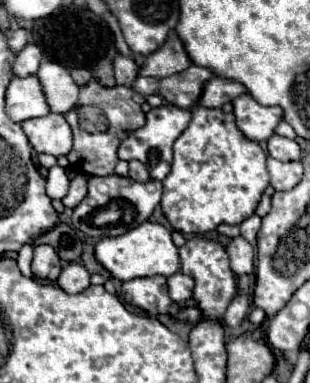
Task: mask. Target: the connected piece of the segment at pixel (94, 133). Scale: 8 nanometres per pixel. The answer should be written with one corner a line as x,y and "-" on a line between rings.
91,79
87,85
81,87
81,95
83,97
79,97
79,105
65,115
65,119
71,125
73,139
75,139
73,149
67,157
75,169
79,169
87,175
97,175
97,177
113,175
113,169
119,161
117,159
119,143
129,135
129,131
135,131
145,125
145,113
131,99
133,89
129,89
129,87
117,85
117,87
109,89
109,87
103,87
101,83
97,83
95,79

